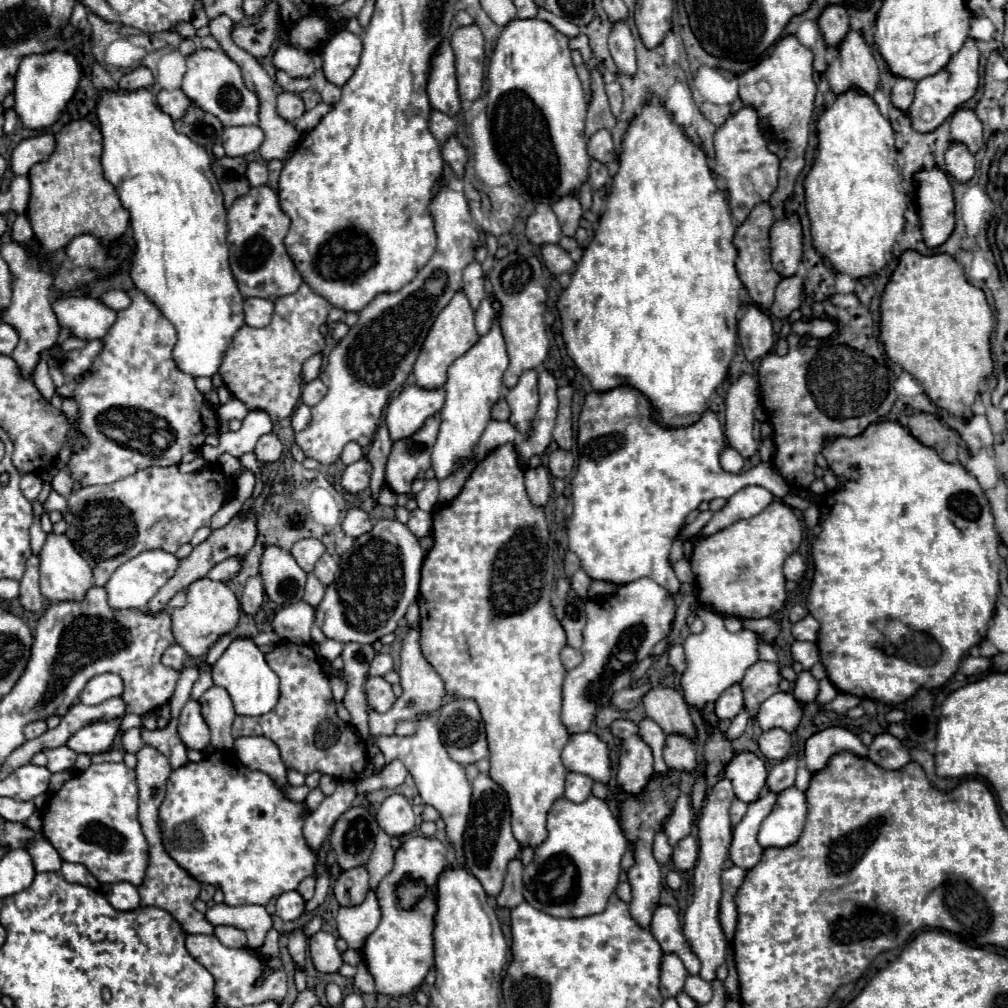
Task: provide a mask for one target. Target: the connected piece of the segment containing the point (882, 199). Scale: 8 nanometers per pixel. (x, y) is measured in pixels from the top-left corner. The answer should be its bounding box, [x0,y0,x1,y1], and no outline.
[804,88,906,278]

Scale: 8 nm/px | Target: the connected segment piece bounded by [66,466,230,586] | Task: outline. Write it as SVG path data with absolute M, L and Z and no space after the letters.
M152 466L114 484L84 486L78 492L72 492L68 498L66 536L90 564L94 582L104 586L120 564L140 552L154 548L176 552L180 544L190 542L200 526L210 526L212 514L228 500L228 496L230 486L224 474L214 466L194 474L184 474L178 466Z

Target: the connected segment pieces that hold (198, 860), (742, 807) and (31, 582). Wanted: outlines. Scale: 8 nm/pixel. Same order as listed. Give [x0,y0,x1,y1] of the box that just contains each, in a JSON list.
[[160,750,316,906],[730,798,748,826],[20,556,44,610]]

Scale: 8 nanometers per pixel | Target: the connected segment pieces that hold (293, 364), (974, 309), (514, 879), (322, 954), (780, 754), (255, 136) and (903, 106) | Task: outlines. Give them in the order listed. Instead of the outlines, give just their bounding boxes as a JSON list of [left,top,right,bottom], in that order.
[[220,284,332,420],[880,250,994,418],[496,858,522,908],[310,932,342,974],[758,728,792,760],[222,126,264,156],[890,76,916,112]]

